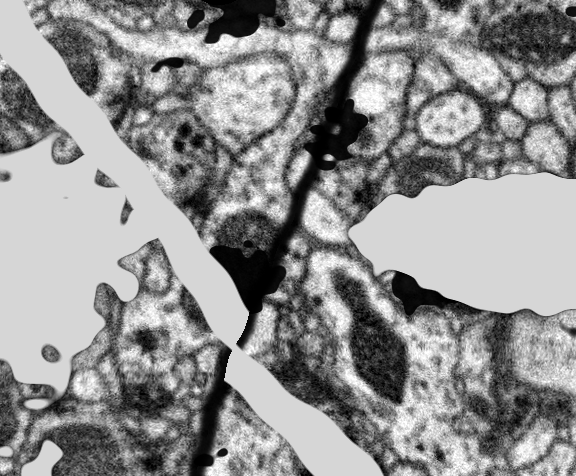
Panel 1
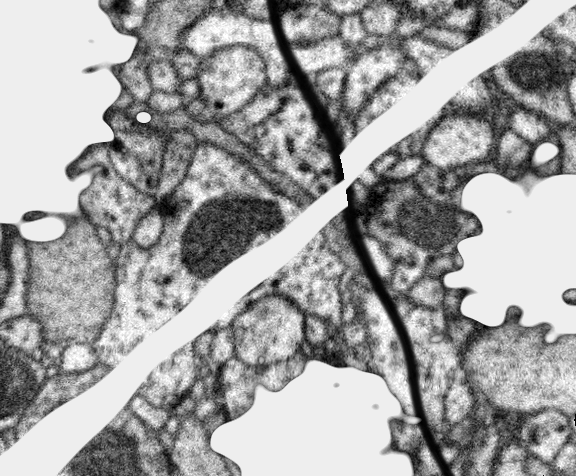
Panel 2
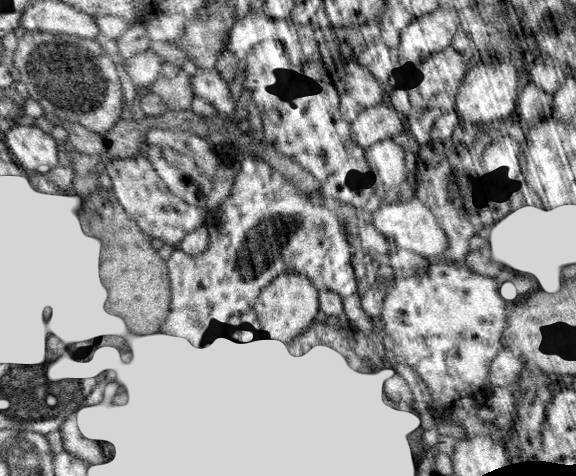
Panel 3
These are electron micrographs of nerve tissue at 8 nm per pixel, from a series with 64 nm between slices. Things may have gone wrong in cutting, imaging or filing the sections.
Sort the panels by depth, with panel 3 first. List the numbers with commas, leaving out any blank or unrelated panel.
3, 2, 1

